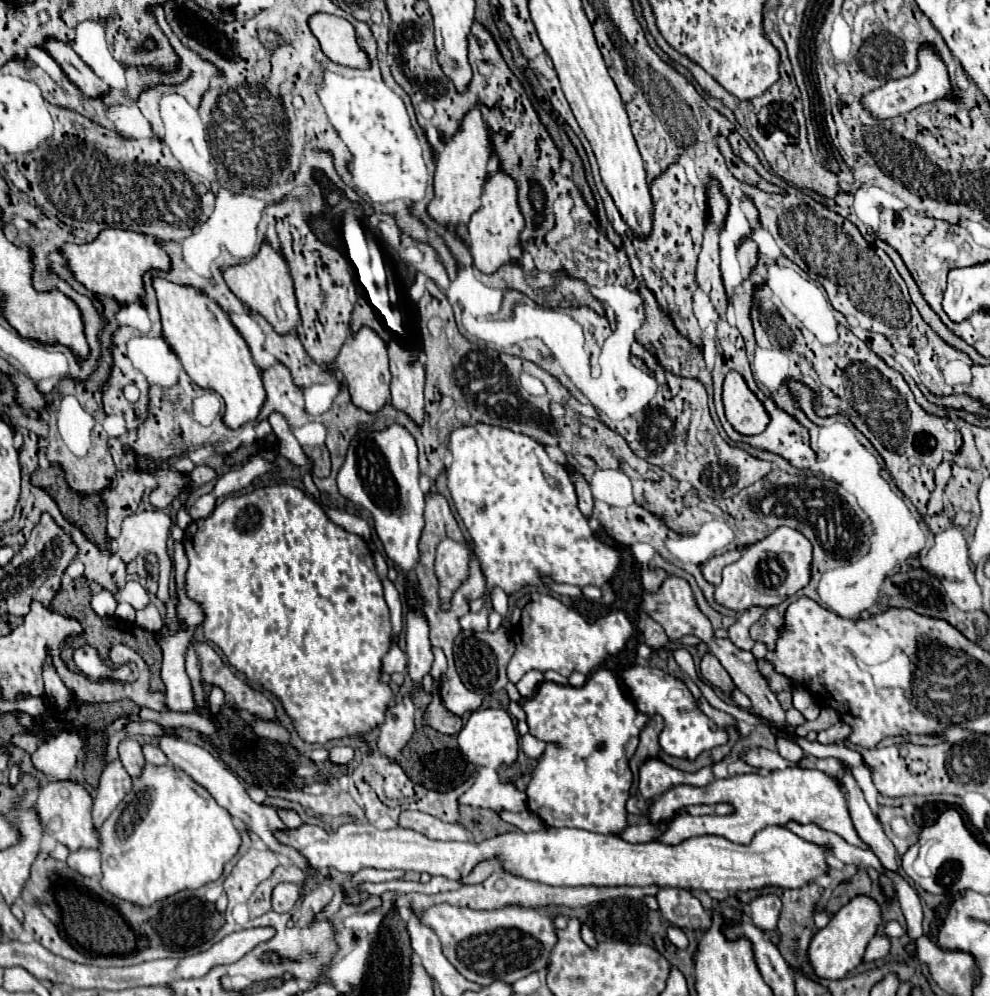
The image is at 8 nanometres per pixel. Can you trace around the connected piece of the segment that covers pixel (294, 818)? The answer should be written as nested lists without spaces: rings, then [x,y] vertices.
[[[277,809],[277,813],[279,813],[279,817],[281,817],[281,821],[287,825],[287,827],[299,827],[303,821],[301,821],[301,817],[295,813],[295,811],[287,811],[287,809]]]

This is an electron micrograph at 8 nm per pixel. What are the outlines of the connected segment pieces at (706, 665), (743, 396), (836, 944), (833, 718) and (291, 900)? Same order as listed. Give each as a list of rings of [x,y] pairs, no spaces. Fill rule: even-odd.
[[[705,653],[701,659],[701,677],[709,683],[713,683],[715,687],[719,687],[727,697],[731,697],[735,683],[729,679],[725,667],[719,663],[719,659],[713,653]]]
[[[729,371],[723,381],[723,405],[727,421],[741,435],[759,435],[769,423],[761,401],[751,393],[737,371]]]
[[[861,895],[841,907],[841,911],[833,915],[829,925],[817,931],[817,935],[813,935],[809,943],[807,961],[813,967],[815,975],[821,979],[843,979],[843,975],[847,975],[861,963],[865,947],[881,923],[881,907],[871,897]]]
[[[822,707],[817,719],[814,721],[805,721],[801,727],[797,727],[797,735],[799,735],[799,737],[805,737],[809,731],[823,731],[823,729],[829,729],[831,725],[834,725],[838,721],[839,714],[835,710],[829,707]]]
[[[279,883],[273,889],[273,911],[289,913],[299,899],[299,887],[295,883]]]

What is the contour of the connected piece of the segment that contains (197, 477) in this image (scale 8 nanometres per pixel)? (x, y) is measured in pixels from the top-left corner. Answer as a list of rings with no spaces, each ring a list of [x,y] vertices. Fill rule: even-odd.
[[[195,467],[195,471],[191,473],[191,479],[195,481],[195,487],[201,487],[203,483],[207,483],[207,481],[211,481],[215,477],[217,477],[217,473],[213,469],[209,469],[209,467]]]

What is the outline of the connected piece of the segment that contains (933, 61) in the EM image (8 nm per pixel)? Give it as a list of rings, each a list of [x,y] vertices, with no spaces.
[[[923,43],[919,47],[917,59],[919,59],[919,67],[917,67],[917,71],[913,75],[897,79],[897,81],[887,81],[883,87],[879,87],[879,89],[875,89],[875,91],[871,91],[871,93],[867,93],[867,95],[861,97],[861,103],[863,103],[865,111],[873,119],[885,121],[885,119],[903,115],[903,113],[907,113],[907,111],[923,105],[923,103],[933,103],[933,101],[939,101],[939,99],[951,99],[951,97],[955,97],[951,81],[949,81],[947,65],[937,55],[935,47],[929,45],[929,43]]]

